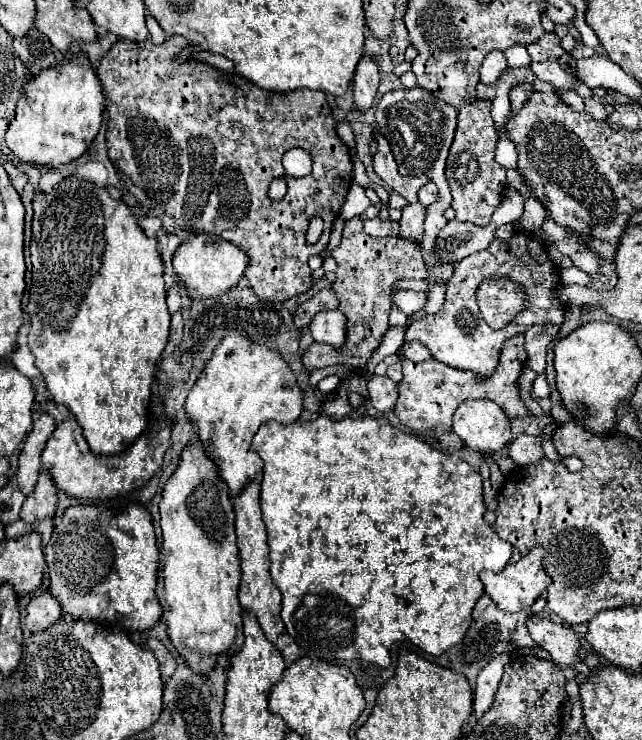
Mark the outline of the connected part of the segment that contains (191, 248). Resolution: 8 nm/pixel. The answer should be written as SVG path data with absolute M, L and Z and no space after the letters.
M204 234L190 238L188 242L180 244L180 248L174 252L174 272L184 282L184 288L188 290L188 296L192 300L222 296L230 288L238 286L246 270L246 264L248 264L246 254L240 248L236 248L232 242Z

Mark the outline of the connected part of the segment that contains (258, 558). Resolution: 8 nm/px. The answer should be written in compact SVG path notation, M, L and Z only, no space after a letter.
M254 480L248 484L242 494L234 500L234 512L236 512L236 536L238 536L238 548L240 548L240 566L242 566L242 582L240 582L240 592L238 600L244 612L252 614L262 630L264 636L276 644L280 634L286 630L282 616L280 616L280 600L282 594L274 586L270 578L270 558L268 558L268 544L266 544L266 526L262 522L262 512L260 512L260 480Z

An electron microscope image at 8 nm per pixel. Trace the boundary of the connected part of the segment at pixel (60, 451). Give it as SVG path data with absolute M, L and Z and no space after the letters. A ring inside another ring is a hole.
M74 418L56 426L42 452L42 466L52 476L54 486L70 498L84 500L114 500L140 490L160 470L162 456L170 446L171 427L160 426L150 418L150 428L130 446L130 450L116 456L94 456L82 436L82 428ZM116 462L116 464L114 464Z

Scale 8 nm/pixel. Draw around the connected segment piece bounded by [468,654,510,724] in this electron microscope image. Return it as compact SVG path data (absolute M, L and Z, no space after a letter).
M502 654L502 656L496 656L488 666L484 666L480 670L478 680L476 680L476 688L474 688L474 714L470 716L468 724L476 724L476 720L488 710L488 706L492 706L498 682L500 682L504 666L508 662L510 662L510 656Z

